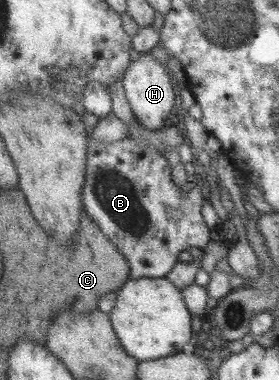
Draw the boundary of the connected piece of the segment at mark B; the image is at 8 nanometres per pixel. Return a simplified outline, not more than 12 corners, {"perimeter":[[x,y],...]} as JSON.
{"perimeter":[[87,139],[83,211],[131,279],[210,230],[166,155]]}

